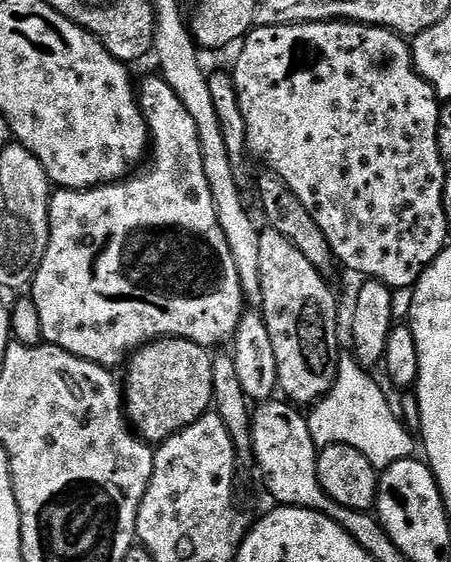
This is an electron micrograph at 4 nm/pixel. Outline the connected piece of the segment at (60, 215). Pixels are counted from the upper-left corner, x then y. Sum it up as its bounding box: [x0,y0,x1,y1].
[32,77,244,369]

